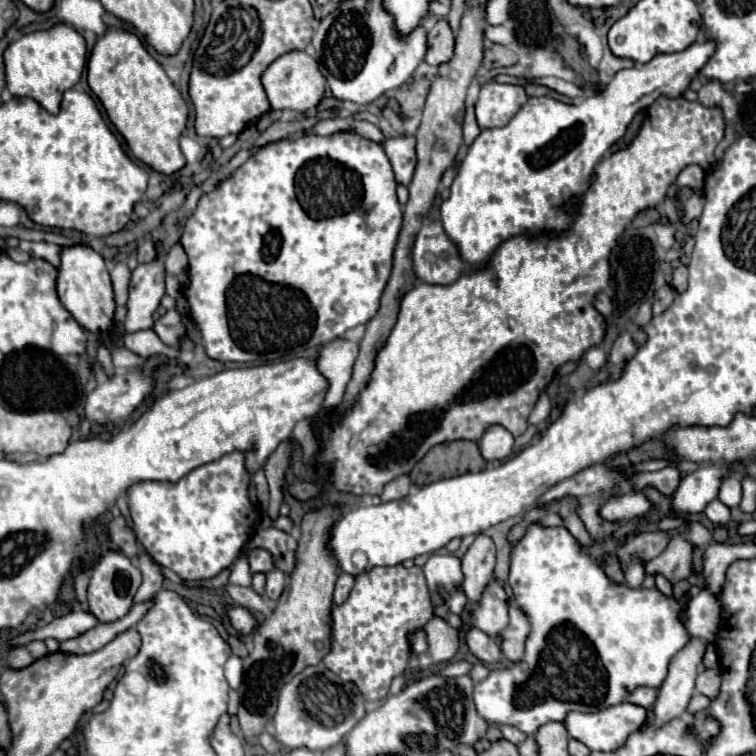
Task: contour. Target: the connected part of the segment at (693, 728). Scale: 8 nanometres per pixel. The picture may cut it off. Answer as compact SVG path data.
M695 713L695 715L691 717L691 721L689 721L687 727L689 727L689 731L693 733L693 737L695 737L703 747L707 747L707 745L719 735L719 731L721 731L719 721L713 719L713 717L709 717L707 713Z

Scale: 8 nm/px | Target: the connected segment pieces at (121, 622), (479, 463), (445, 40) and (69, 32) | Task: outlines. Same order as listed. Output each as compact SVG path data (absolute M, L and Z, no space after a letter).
M149 603L145 605L133 605L131 611L117 619L117 621L111 621L111 623L101 623L93 629L89 629L87 633L83 633L81 637L75 637L75 639L67 639L61 643L61 651L63 653L93 653L101 647L105 647L111 639L115 639L119 633L131 629L143 615L145 615L145 609L149 609Z
M451 441L435 445L419 463L417 473L413 469L413 479L417 485L427 485L443 477L455 477L465 471L485 469L485 459L479 453L475 441Z
M439 19L427 33L427 55L425 61L429 65L441 65L453 57L455 35L445 19Z
M55 25L49 31L35 31L11 43L5 51L7 89L15 97L31 97L41 103L51 115L59 113L63 93L71 89L83 75L87 63L87 43L69 25Z

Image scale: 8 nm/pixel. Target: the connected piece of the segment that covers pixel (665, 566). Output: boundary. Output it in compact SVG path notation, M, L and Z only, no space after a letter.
M685 533L673 535L669 539L667 549L661 555L657 555L655 559L649 561L645 565L645 571L649 575L661 573L671 583L677 583L679 579L687 579L691 575L691 571L693 571L693 567L691 567L691 551L693 551L693 545L687 541Z

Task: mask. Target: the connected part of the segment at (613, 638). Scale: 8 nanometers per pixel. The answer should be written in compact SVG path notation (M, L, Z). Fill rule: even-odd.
M529 525L511 553L509 585L517 607L531 623L525 653L521 661L505 669L493 669L489 677L477 683L473 699L483 719L513 725L523 733L535 733L549 721L565 723L569 711L595 713L623 703L637 687L659 687L667 677L675 653L691 641L691 635L679 619L683 607L675 597L663 595L657 587L633 589L627 583L611 581L603 567L581 551L581 545L567 527Z

